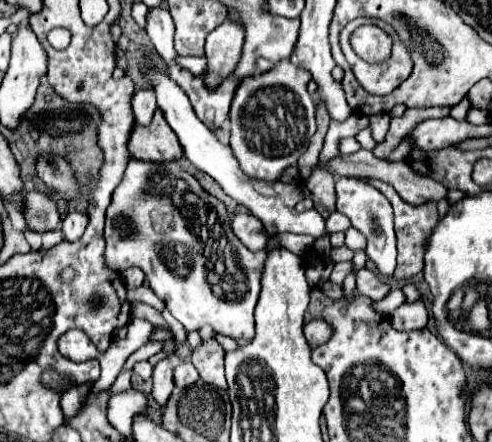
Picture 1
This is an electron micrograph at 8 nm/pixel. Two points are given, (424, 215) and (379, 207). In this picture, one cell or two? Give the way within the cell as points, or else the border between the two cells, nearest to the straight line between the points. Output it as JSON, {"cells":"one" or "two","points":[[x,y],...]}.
{"cells":"two","points":[[369,179],[369,183],[372,183],[390,201],[390,204],[392,205],[394,211],[395,235],[397,238],[397,264],[393,276]]}

